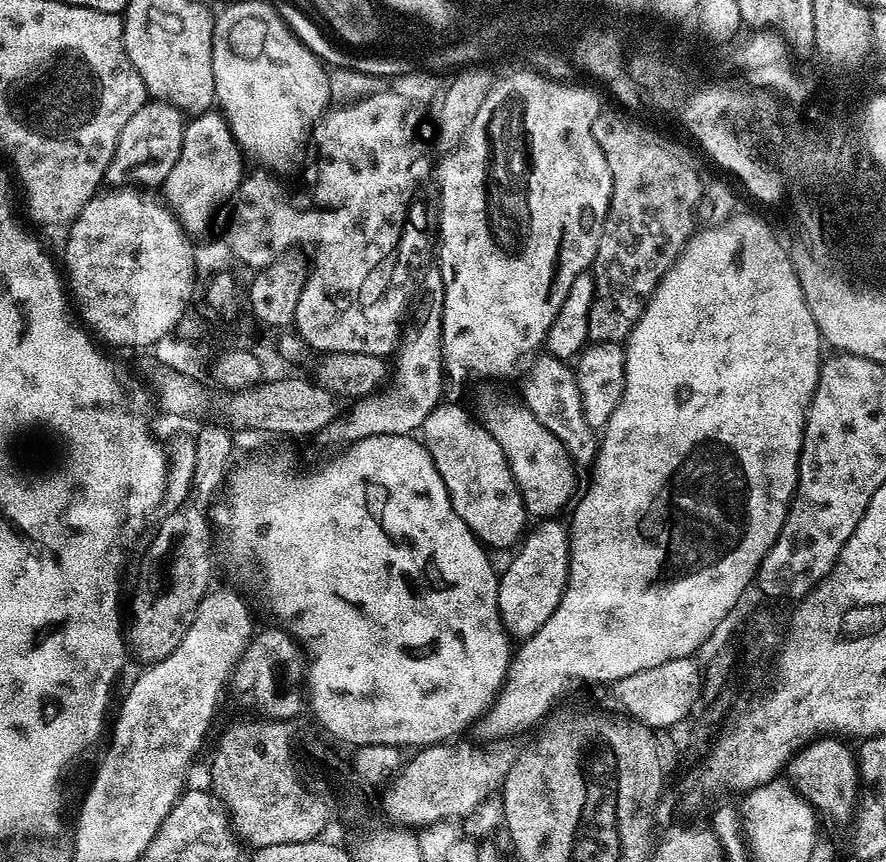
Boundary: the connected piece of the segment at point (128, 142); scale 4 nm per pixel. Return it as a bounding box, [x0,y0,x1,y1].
[107,99,185,189]

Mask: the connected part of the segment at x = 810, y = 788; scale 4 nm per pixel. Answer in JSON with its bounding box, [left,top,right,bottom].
[786,738,858,817]

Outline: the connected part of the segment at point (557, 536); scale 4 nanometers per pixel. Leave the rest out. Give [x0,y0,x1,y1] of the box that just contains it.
[498,520,569,642]

